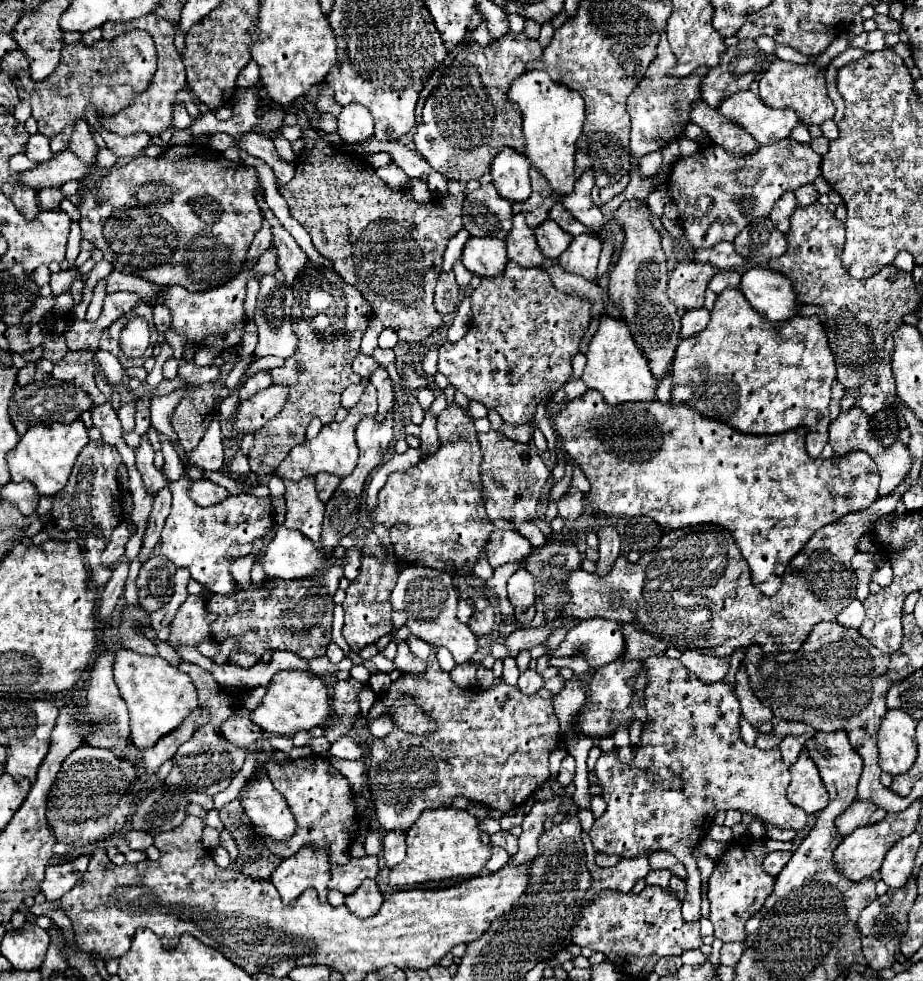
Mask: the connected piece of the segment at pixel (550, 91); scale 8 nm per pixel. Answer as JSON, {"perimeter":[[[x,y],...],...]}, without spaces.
{"perimeter":[[[530,70],[514,80],[508,98],[522,110],[526,158],[548,180],[550,188],[558,196],[566,196],[574,190],[574,152],[576,140],[582,134],[584,102],[582,96],[562,84],[552,82],[544,70]]]}

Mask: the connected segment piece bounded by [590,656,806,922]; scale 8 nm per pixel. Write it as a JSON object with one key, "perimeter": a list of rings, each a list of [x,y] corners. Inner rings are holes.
{"perimeter":[[[652,656],[644,662],[646,670],[646,686],[644,686],[644,706],[648,712],[648,720],[644,724],[640,744],[632,746],[634,760],[624,764],[618,760],[618,748],[602,752],[594,776],[598,786],[602,788],[602,798],[606,800],[606,812],[596,818],[590,840],[598,854],[632,858],[642,852],[668,850],[686,862],[688,880],[686,880],[686,898],[682,902],[682,918],[686,922],[700,922],[700,872],[690,858],[690,846],[700,842],[708,832],[714,812],[718,810],[740,810],[752,812],[764,824],[772,824],[778,828],[800,830],[806,824],[806,812],[796,808],[786,798],[786,786],[790,782],[788,768],[782,762],[778,748],[760,750],[748,748],[742,742],[740,734],[741,709],[738,698],[732,686],[726,682],[706,684],[694,676],[690,670],[682,666],[676,658],[668,656]]]}

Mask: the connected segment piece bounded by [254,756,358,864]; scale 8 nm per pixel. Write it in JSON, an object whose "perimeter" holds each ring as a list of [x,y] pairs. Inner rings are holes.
{"perimeter":[[[318,756],[298,758],[288,764],[276,764],[268,762],[266,770],[270,772],[270,780],[274,788],[286,798],[296,822],[298,830],[290,838],[290,842],[274,842],[257,826],[254,826],[255,834],[266,842],[266,847],[273,853],[288,858],[294,852],[298,852],[302,846],[312,848],[324,848],[328,850],[328,862],[330,864],[346,864],[348,862],[348,848],[354,842],[354,832],[358,830],[356,822],[356,810],[350,798],[352,786],[346,776],[332,772],[332,766],[328,760]]]}

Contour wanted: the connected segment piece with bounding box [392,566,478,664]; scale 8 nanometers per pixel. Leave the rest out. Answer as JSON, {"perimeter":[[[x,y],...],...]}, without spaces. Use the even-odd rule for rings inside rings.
{"perimeter":[[[406,566],[398,574],[398,582],[392,590],[392,610],[408,614],[406,626],[416,638],[422,638],[432,646],[446,646],[452,652],[456,664],[462,664],[476,654],[478,646],[476,646],[476,634],[470,630],[470,626],[458,620],[456,608],[458,608],[458,592],[450,574],[422,566]]]}

